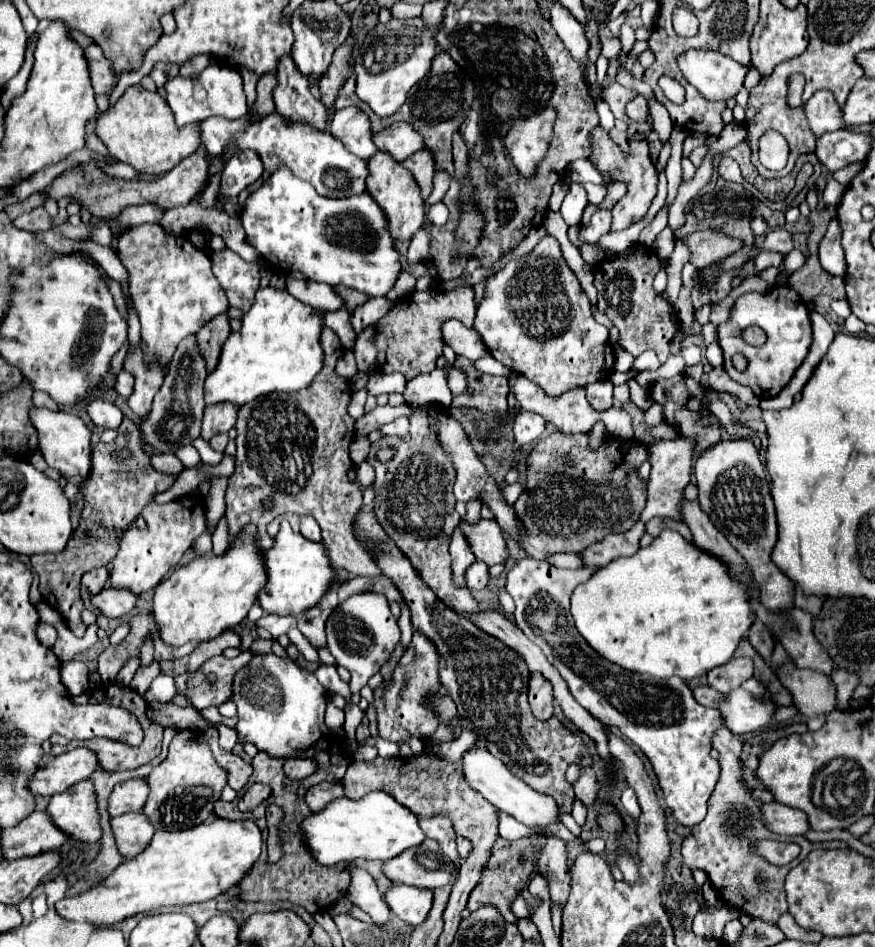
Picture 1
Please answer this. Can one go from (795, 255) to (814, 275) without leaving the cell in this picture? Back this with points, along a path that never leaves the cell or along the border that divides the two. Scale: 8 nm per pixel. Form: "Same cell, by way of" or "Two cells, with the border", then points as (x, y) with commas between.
Two cells, with the border (788, 278), (792, 275), (792, 272), (795, 272), (796, 270), (798, 270), (798, 268), (801, 268), (806, 263), (807, 254)

